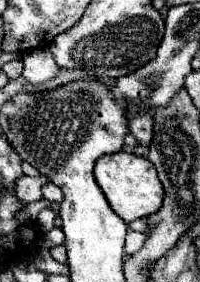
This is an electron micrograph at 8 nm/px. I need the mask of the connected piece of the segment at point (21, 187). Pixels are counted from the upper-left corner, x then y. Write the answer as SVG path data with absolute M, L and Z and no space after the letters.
M20 177L16 181L16 195L24 203L40 201L42 199L42 187L48 183L46 177Z

